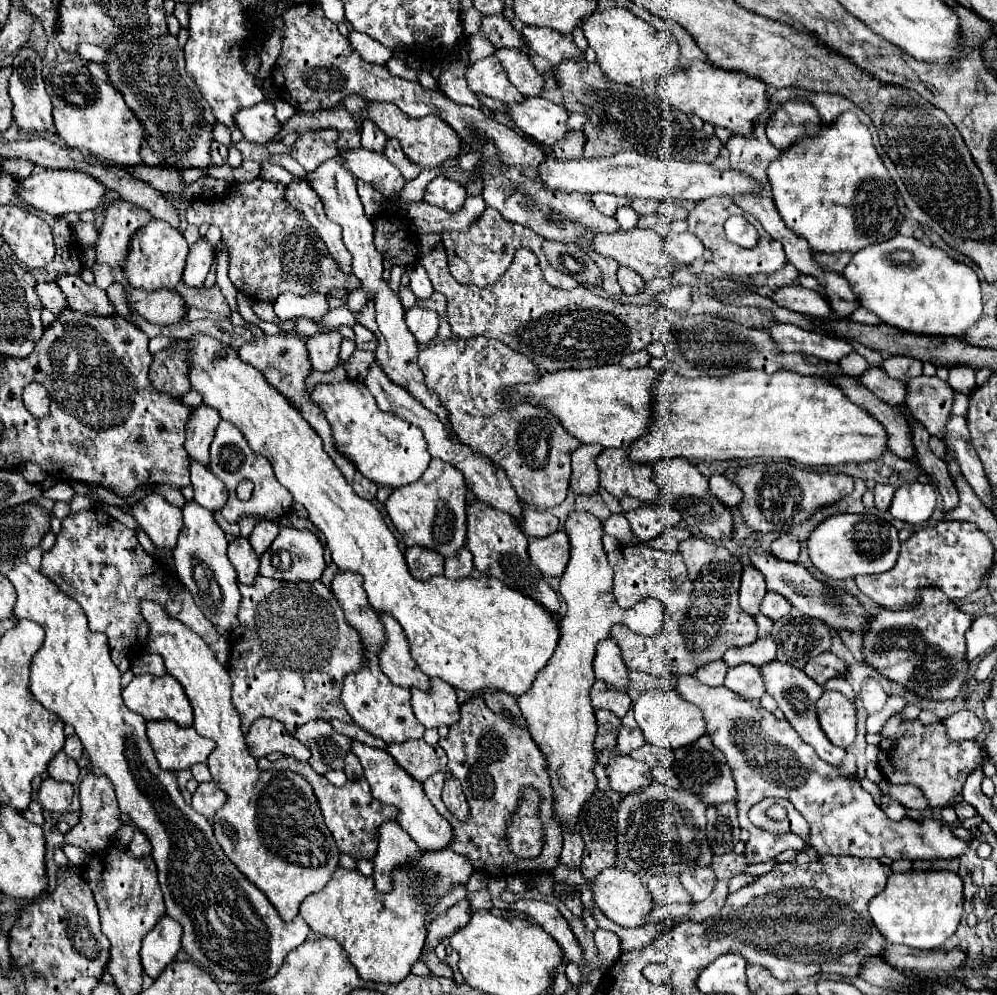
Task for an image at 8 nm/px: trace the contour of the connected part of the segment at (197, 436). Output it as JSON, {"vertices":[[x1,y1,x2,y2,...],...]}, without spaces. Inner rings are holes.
{"vertices":[[199,405,197,409,191,411,191,417,185,425,187,441,185,449,189,457,201,461,203,465,209,463,209,445,213,441,213,433,219,425,219,413,207,405]]}

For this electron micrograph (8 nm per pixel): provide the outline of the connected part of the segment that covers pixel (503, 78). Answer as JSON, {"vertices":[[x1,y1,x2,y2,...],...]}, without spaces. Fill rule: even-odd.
{"vertices":[[485,57,471,63,465,77,473,93,483,93,503,103,523,99,523,95,507,81,507,73,503,71,501,63,495,57]]}

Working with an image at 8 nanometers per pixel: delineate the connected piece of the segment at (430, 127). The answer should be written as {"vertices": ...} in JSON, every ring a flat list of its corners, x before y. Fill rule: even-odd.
{"vertices":[[371,103,371,109,367,111,367,117,371,121,375,121,377,127,387,137,395,137,401,143,405,155,421,167,429,167,429,169,439,167,447,159,457,159,459,153,461,153,461,139,457,137,457,133,443,119,439,119,435,115,423,117,423,119,411,119,399,107,391,105,391,103]]}

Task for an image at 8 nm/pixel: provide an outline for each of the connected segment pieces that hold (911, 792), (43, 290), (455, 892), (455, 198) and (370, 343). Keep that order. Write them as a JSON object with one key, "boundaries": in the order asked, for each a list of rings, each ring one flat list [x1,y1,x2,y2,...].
{"boundaries":[[[881,779,879,789,883,795,903,803,907,809,927,809,929,807,927,799,923,797,923,793,915,785,891,785,889,781]],[[37,281,35,283,35,291,39,293,39,299,43,301,43,307,47,307,51,313,57,315,59,311,63,311,67,307,65,297,63,297,63,293,59,291,59,287,55,283]],[[457,885,457,887,453,887,445,897,441,897,441,901,433,907,433,911,427,914,427,923,429,923,433,918,437,917,437,915,443,915,443,913,447,913,447,909,449,907,453,907,457,901,461,901,461,899,465,899,465,895,467,895,467,891,465,891,465,885]],[[435,177,427,187,425,187,425,203,441,207,445,211,459,211,463,207,467,199,465,187,455,183,455,181,447,181,445,177]],[[355,325,353,327,353,331,355,331,355,343,357,343,357,347,359,349,365,349,365,351,375,351,377,349,377,335,373,333,373,331,369,331,367,327,363,327,363,325]]]}

